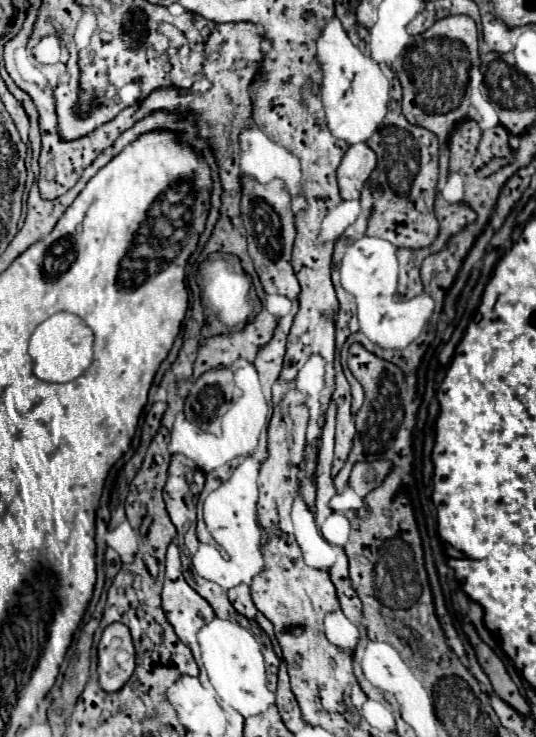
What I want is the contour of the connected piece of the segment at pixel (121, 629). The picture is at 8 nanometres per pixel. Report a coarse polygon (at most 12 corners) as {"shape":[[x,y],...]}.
{"shape":[[112,623],[98,645],[98,675],[118,691],[136,657],[126,625]]}

